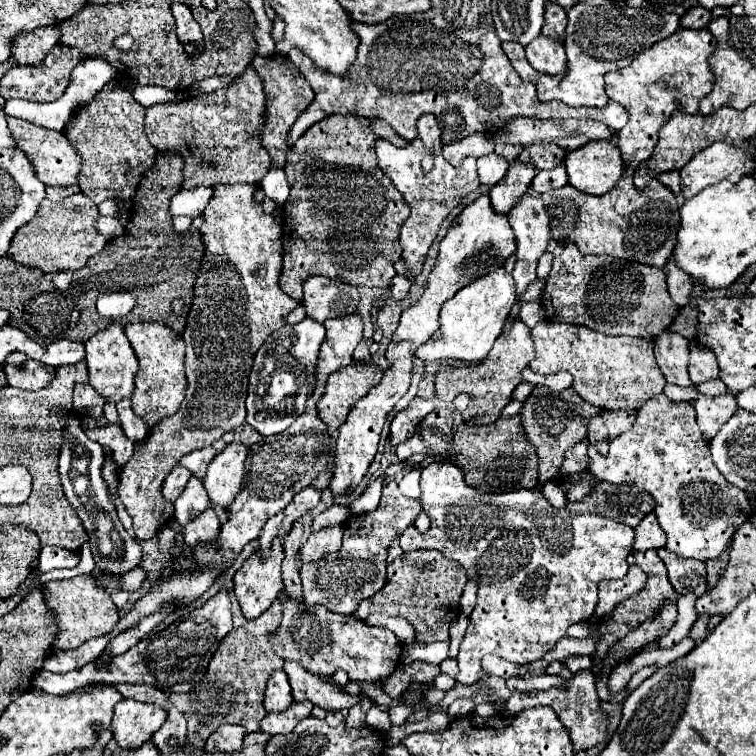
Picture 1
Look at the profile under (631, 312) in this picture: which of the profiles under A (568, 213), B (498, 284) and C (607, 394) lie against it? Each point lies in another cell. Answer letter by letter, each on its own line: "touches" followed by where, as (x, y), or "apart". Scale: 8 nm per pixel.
A: touches (612, 256)
B: apart
C: touches (598, 331)

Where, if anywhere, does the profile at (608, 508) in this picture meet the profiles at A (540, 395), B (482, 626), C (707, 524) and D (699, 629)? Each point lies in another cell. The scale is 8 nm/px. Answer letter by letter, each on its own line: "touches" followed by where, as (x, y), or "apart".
A: apart
B: touches (599, 516)
C: touches (634, 486)
D: apart

